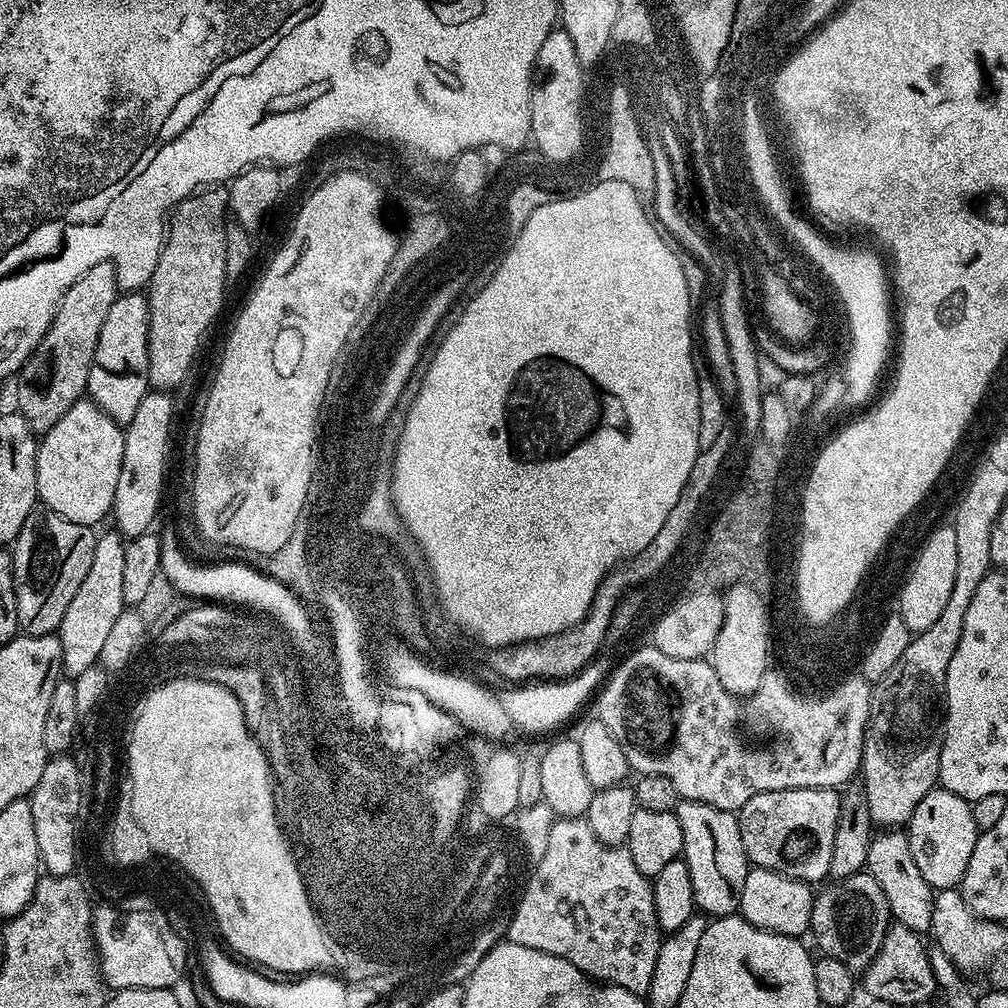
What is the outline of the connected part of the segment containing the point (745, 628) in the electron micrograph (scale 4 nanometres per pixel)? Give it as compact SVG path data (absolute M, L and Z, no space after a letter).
M745 588L730 592L728 598L727 627L718 630L718 638L710 653L710 663L718 682L737 698L747 698L758 690L763 682L764 655L767 653L768 634L764 607L760 600Z

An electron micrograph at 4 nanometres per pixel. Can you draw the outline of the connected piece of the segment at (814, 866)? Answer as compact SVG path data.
M791 788L754 794L738 813L742 846L757 868L774 870L803 884L819 885L830 870L834 830L838 826L841 793L834 788Z

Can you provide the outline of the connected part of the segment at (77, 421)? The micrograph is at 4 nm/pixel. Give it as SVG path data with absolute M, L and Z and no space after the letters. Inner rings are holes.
M91 399L78 401L70 410L55 417L52 429L39 441L36 450L36 477L39 503L47 511L56 512L62 518L79 524L99 525L99 520L111 513L114 490L118 490L118 474L122 470L124 433L121 425L115 424Z

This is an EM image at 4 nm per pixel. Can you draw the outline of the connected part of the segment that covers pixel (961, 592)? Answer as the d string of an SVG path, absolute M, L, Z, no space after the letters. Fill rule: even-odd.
M972 569L970 574L964 574L964 571L958 570L954 574L954 590L950 590L950 599L946 601L946 606L942 610L942 614L938 614L936 621L921 632L915 633L909 639L906 650L902 650L902 658L898 658L898 662L889 672L882 677L881 680L875 681L872 690L872 705L870 706L870 714L868 715L868 725L864 731L864 749L862 750L862 758L860 759L860 767L862 769L862 787L864 789L864 797L870 806L870 818L873 825L879 826L884 830L900 830L910 822L910 818L914 814L914 810L918 810L918 802L922 802L922 798L926 798L926 794L931 788L937 787L940 778L940 755L942 754L942 746L940 741L944 739L944 730L942 727L942 708L938 703L944 698L944 679L948 673L950 666L950 658L954 658L954 650L958 650L958 638L962 638L962 626L966 623L966 610L970 606L970 602L974 602L974 590L978 590L978 586L984 580L985 571Z

